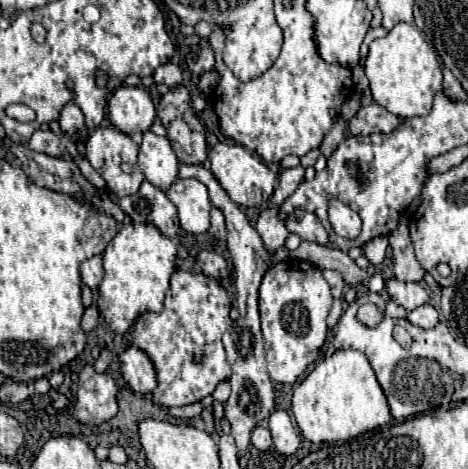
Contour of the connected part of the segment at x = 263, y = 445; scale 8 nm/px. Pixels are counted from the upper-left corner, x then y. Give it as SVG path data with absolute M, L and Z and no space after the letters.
M258 425L258 427L252 431L252 445L254 445L256 449L260 449L260 451L270 449L270 445L272 445L272 439L270 439L270 429L268 429L268 427Z

